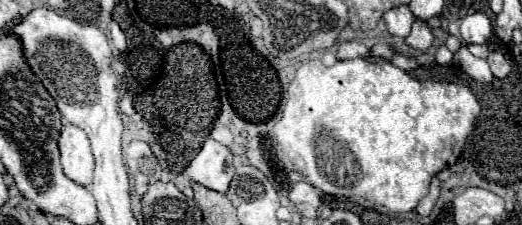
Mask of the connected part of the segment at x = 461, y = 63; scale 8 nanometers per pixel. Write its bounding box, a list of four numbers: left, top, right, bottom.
[453,47,493,85]

